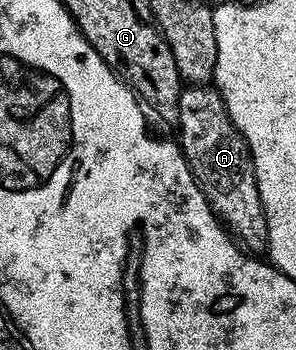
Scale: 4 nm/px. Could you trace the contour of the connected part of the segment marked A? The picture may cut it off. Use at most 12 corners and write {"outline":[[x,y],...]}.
{"outline":[[186,84],[179,144],[246,250],[269,244],[257,172],[221,90]]}

